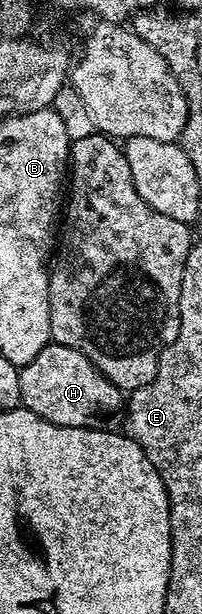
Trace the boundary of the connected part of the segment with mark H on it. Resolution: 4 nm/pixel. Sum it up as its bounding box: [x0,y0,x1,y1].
[19,341,125,430]

